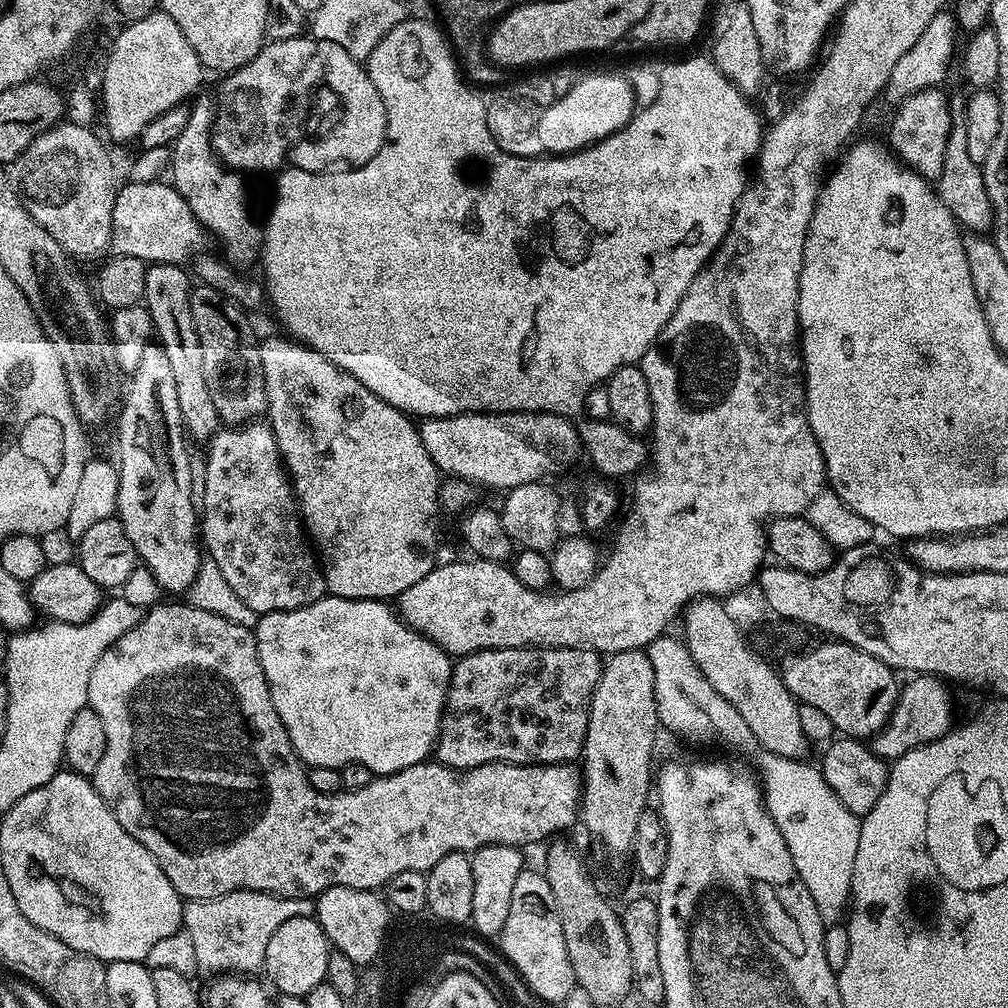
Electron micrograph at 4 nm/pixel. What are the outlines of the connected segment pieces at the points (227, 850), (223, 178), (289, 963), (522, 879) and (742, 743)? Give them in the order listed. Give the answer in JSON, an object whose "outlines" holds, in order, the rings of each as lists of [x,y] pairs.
{"outlines":[[[[161,602],[156,607],[147,609],[138,626],[122,634],[122,638],[118,638],[118,642],[109,646],[102,658],[98,658],[90,678],[90,689],[88,704],[106,725],[106,754],[102,754],[102,762],[98,762],[98,770],[90,779],[114,817],[154,856],[158,866],[165,871],[166,877],[173,884],[174,890],[185,901],[213,900],[243,888],[255,892],[269,892],[275,896],[309,898],[315,898],[334,886],[380,890],[387,885],[390,878],[394,878],[394,874],[402,874],[402,870],[426,874],[451,852],[471,854],[491,844],[505,844],[515,848],[525,846],[524,844],[536,844],[539,840],[547,841],[557,834],[564,834],[575,820],[577,823],[580,816],[582,772],[571,763],[483,764],[477,768],[461,770],[448,768],[439,762],[425,762],[389,776],[375,777],[370,786],[362,786],[362,790],[341,790],[332,796],[316,792],[308,781],[308,768],[292,749],[290,738],[282,726],[282,718],[278,718],[278,710],[274,710],[262,662],[258,658],[255,631],[230,622],[218,614],[198,610],[187,602]]],[[[197,99],[191,105],[190,122],[186,130],[170,145],[172,166],[170,178],[173,187],[186,198],[192,213],[209,233],[212,232],[224,243],[223,255],[233,266],[257,263],[262,252],[262,224],[252,213],[252,196],[243,175],[233,172],[221,164],[215,148],[212,147],[212,114],[214,104],[211,99]]],[[[312,916],[290,918],[274,930],[266,946],[263,971],[272,979],[271,987],[277,988],[280,996],[307,998],[316,986],[328,979],[328,963],[333,949],[328,943],[320,921]]],[[[525,867],[518,874],[518,882],[514,882],[514,898],[510,898],[510,915],[506,918],[506,926],[500,931],[498,948],[505,960],[520,973],[520,977],[528,984],[532,995],[541,1001],[549,1000],[556,1006],[563,1005],[564,999],[576,988],[574,970],[570,966],[570,954],[566,954],[566,938],[562,938],[562,922],[554,902],[554,894],[550,890],[550,882],[543,871]]],[[[665,634],[650,641],[646,651],[650,667],[654,670],[656,719],[661,729],[669,728],[674,735],[693,740],[696,744],[708,744],[717,736],[728,748],[741,748],[748,752],[757,747],[755,736],[746,726],[745,719],[710,686],[683,639],[675,640],[672,634]]]]}

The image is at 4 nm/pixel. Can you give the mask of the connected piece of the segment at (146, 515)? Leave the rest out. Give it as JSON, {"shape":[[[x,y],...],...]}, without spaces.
{"shape":[[[159,343],[148,344],[138,368],[127,381],[118,408],[119,416],[120,421],[116,424],[116,448],[120,451],[120,485],[116,516],[134,546],[139,563],[150,569],[161,589],[165,593],[187,593],[188,587],[195,582],[196,575],[200,572],[202,535],[198,523],[198,504],[197,501],[196,504],[192,501],[192,464],[188,461],[188,448],[184,445],[186,433],[174,386],[174,370],[170,370],[166,350]]]}

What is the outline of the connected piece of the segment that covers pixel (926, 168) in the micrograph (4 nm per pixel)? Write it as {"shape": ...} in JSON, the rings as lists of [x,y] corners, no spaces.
{"shape":[[[927,88],[907,96],[895,109],[896,117],[888,128],[887,143],[900,163],[929,182],[935,182],[942,174],[942,166],[946,163],[946,142],[954,119],[954,114],[948,110],[948,100],[942,93],[940,88]]]}

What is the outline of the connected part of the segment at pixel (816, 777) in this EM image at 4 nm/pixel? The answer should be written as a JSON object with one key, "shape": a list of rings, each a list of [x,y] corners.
{"shape":[[[763,750],[757,753],[755,771],[764,794],[764,805],[778,830],[782,830],[786,846],[790,846],[794,870],[798,870],[798,878],[806,882],[806,890],[810,890],[810,898],[814,898],[814,906],[818,906],[820,919],[825,925],[839,924],[850,908],[861,817],[838,802],[838,794],[826,786],[826,778],[815,763],[807,764],[804,758],[780,757]]]}

